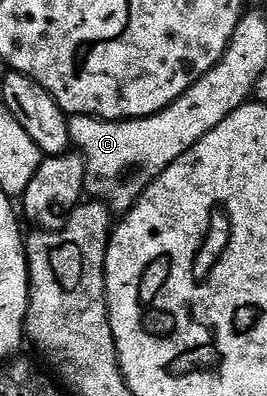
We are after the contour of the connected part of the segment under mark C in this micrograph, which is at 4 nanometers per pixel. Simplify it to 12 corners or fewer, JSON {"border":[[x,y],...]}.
{"border":[[198,80],[136,120],[73,116],[93,189],[165,171],[237,106]]}

